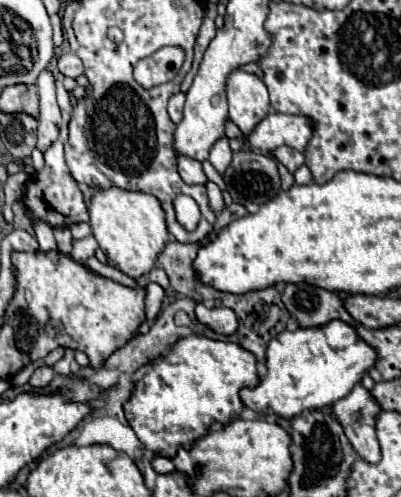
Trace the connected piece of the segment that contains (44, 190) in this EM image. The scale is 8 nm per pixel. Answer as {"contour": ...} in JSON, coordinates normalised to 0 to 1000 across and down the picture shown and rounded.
{"contour":[[[140,167],[140,187],[145,187],[145,211],[155,219],[155,239],[160,252],[150,260],[150,272],[140,280],[140,288],[130,288],[115,304],[110,304],[110,340],[95,344],[80,360],[70,360],[60,392],[55,392],[55,412],[70,437],[80,437],[85,445],[110,445],[125,457],[175,457],[185,449],[200,445],[219,445],[219,425],[214,425],[214,408],[209,396],[190,372],[190,364],[175,352],[175,340],[160,324],[160,276],[170,276],[170,243],[175,243],[175,227],[180,227],[180,211],[175,211],[175,187],[155,175],[155,167]]]}

